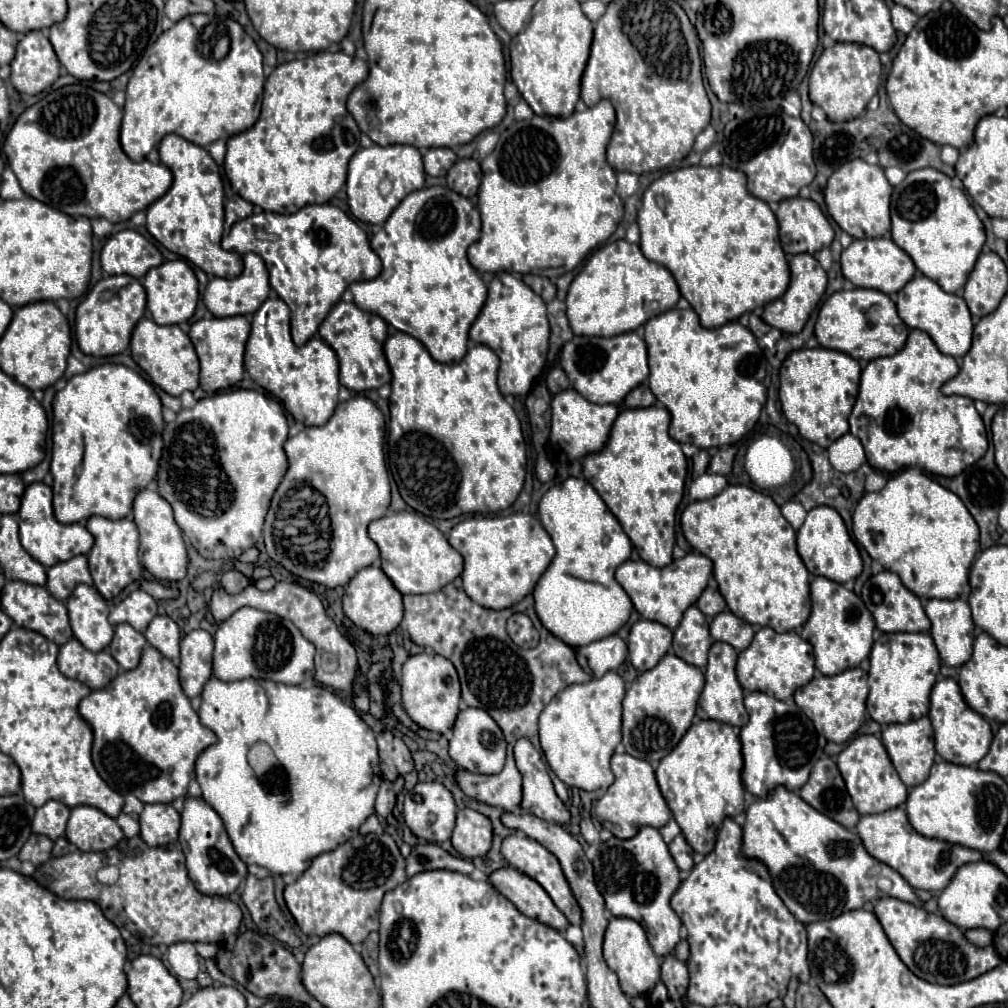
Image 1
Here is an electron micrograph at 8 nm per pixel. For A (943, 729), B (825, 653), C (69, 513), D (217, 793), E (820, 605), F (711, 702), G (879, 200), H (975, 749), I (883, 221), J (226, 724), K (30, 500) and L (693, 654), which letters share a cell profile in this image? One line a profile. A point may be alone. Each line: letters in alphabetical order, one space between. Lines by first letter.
A H
B E
C
D J
F
G I
K
L

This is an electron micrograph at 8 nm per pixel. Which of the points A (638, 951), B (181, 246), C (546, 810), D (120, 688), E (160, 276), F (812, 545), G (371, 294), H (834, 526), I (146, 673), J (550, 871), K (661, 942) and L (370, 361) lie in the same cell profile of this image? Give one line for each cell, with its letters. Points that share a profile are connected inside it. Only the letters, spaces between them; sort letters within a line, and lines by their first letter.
A
B
C
D I
E
F H
G
J
K
L

